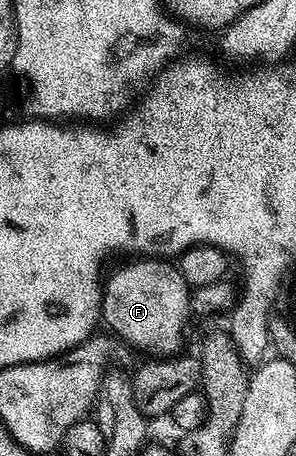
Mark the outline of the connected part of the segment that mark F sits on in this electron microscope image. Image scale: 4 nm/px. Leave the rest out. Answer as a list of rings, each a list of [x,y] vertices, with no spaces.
[[[136,256],[133,262],[124,262],[112,275],[102,282],[100,313],[103,325],[108,325],[118,337],[132,346],[164,346],[172,342],[184,330],[184,321],[190,318],[190,287],[182,280],[179,265],[160,256]]]

